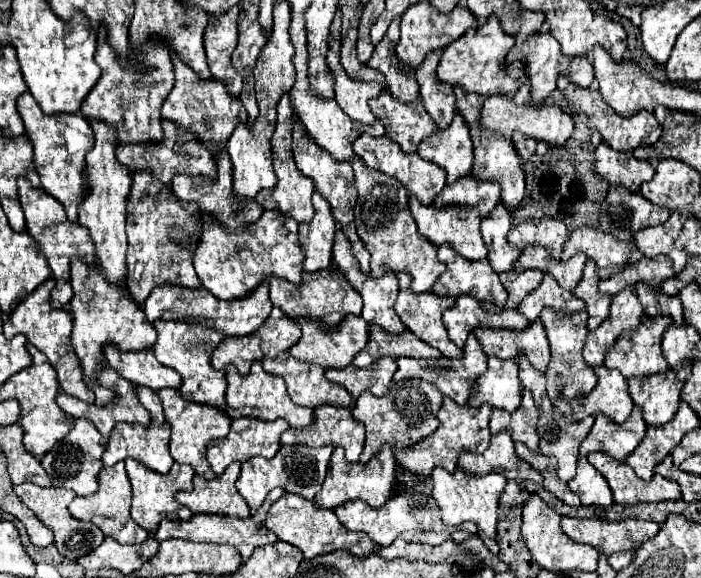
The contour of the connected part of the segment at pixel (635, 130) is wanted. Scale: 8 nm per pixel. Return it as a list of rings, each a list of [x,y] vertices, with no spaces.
[[[565,74],[559,76],[557,80],[557,88],[567,94],[567,100],[571,104],[575,104],[587,118],[591,118],[591,124],[593,128],[601,134],[601,138],[613,148],[613,150],[625,150],[625,152],[631,152],[635,150],[637,146],[651,146],[653,142],[659,140],[661,136],[661,124],[655,120],[655,114],[649,112],[649,110],[639,110],[635,112],[633,116],[619,116],[599,94],[599,90],[593,90],[593,88],[581,88],[581,86],[575,86]]]

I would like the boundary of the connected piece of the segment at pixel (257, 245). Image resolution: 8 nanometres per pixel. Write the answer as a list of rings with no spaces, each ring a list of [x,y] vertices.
[[[263,210],[261,218],[243,230],[243,238],[235,238],[235,232],[229,232],[213,216],[205,212],[201,218],[203,234],[195,250],[195,272],[201,284],[211,290],[221,300],[241,298],[255,290],[257,284],[269,276],[283,276],[289,282],[299,282],[303,272],[303,250],[299,244],[297,222],[279,210]]]

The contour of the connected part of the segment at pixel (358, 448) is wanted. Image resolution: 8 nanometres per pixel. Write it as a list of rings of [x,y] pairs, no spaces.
[[[317,406],[309,426],[289,428],[281,434],[281,444],[295,442],[307,442],[307,446],[343,446],[347,460],[357,462],[363,452],[365,426],[349,414],[349,408]]]

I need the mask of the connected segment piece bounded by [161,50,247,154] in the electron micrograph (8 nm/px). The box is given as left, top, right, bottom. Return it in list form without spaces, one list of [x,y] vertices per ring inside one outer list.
[[[173,50],[169,54],[175,68],[175,86],[167,94],[161,106],[161,114],[163,118],[177,122],[181,130],[193,130],[193,134],[201,134],[201,140],[205,142],[205,146],[209,146],[209,152],[215,154],[215,150],[225,146],[225,142],[229,140],[237,124],[247,122],[245,106],[237,96],[229,94],[225,82],[217,78],[209,78],[209,80],[199,78],[197,72],[193,72],[185,62],[181,62],[181,58]]]

